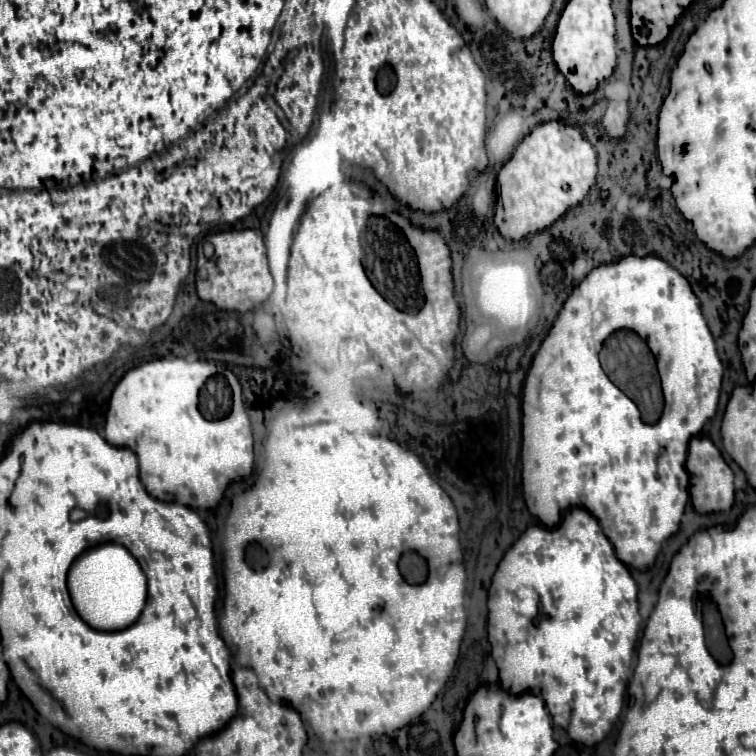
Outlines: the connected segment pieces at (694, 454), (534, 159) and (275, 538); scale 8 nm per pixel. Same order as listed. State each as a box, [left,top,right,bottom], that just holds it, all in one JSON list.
[[686,437,734,513],[496,121,596,241],[221,423,466,741]]

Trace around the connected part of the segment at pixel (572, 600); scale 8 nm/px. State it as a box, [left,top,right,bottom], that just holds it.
[488,507,640,747]

